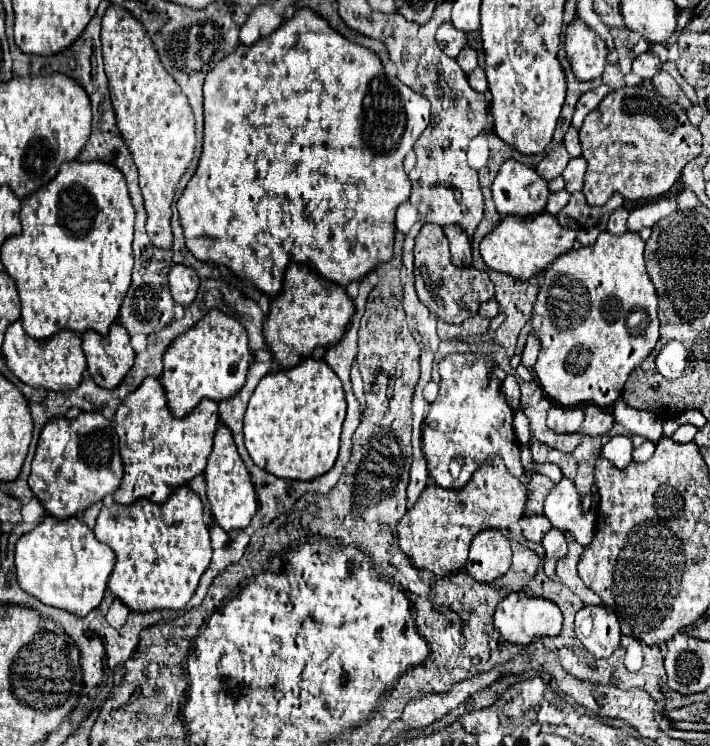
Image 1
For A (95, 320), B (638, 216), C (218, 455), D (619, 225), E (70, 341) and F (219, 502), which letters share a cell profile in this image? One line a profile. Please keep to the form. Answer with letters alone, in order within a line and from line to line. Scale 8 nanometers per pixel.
A
B
C F
D
E

